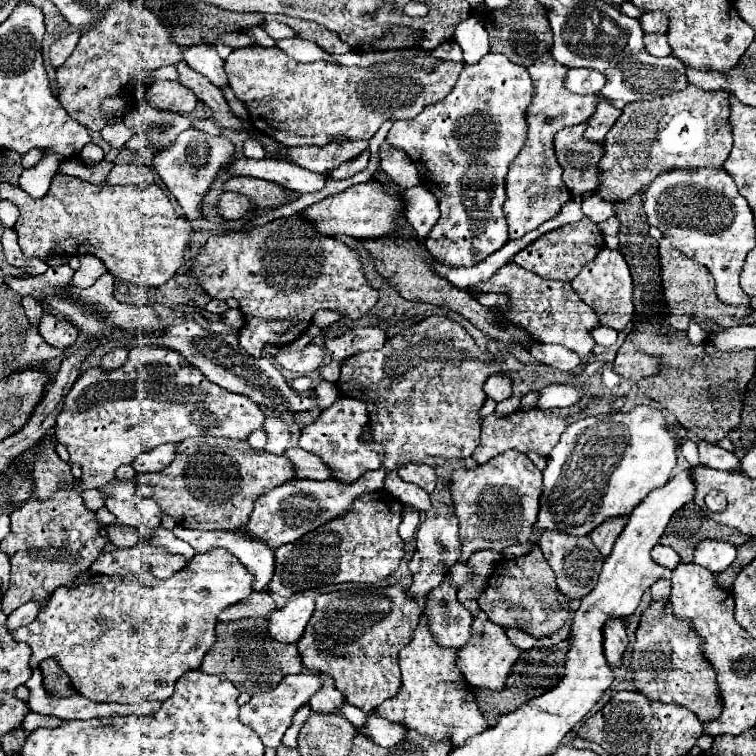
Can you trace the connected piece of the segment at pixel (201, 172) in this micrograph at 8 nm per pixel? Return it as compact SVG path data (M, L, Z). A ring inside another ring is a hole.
M185 130L169 148L155 152L153 168L157 170L169 192L177 198L187 220L201 218L201 200L211 182L217 178L217 172L233 160L233 150L233 144L227 142L223 136L209 136L199 130Z

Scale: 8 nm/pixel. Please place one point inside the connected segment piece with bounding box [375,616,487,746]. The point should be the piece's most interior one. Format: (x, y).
(435, 699)

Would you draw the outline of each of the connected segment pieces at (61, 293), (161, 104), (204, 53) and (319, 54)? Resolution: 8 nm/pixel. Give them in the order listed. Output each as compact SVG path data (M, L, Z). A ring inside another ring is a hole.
M55 266L49 268L41 276L27 276L27 278L17 278L17 276L5 276L5 284L15 290L21 296L35 296L45 310L53 312L55 316L61 316L65 320L71 320L77 324L77 328L87 336L87 338L101 338L111 334L111 314L119 314L123 308L133 308L129 304L121 304L113 298L113 276L107 272L103 274L91 288L75 288L69 286L73 278L73 270L69 266ZM51 302L51 304L47 304Z
M157 80L147 88L147 104L157 108L157 110L187 114L187 112L193 112L197 108L199 100L181 82Z
M207 44L189 46L189 48L185 48L183 54L185 54L185 62L195 72L207 76L219 88L223 84L227 84L227 76L225 76L225 70L223 70L223 60L219 58L215 46L207 46Z
M285 38L285 40L277 40L275 42L277 48L281 48L285 54L297 58L299 62L313 62L313 60L333 60L331 54L327 54L325 50L317 48L313 42L307 40L297 40L297 38Z

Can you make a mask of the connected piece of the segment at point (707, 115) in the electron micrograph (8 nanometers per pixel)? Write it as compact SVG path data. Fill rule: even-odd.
M687 86L685 90L659 96L657 100L649 102L631 102L625 106L623 114L615 122L615 126L609 130L607 140L603 142L605 154L601 162L609 162L609 168L601 168L601 186L597 194L609 202L627 200L635 192L641 192L645 184L649 184L653 178L657 178L665 168L701 168L701 166L723 166L729 158L731 146L733 146L733 134L729 124L729 94L725 90L717 92L705 92L697 86Z

